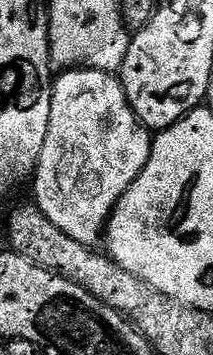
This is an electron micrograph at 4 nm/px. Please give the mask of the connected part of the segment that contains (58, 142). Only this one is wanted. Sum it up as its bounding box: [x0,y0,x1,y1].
[33,67,153,245]

